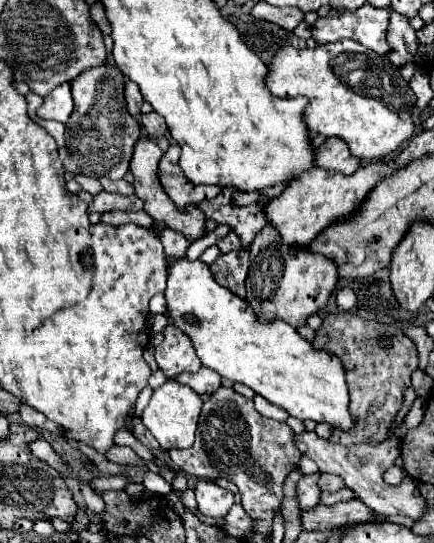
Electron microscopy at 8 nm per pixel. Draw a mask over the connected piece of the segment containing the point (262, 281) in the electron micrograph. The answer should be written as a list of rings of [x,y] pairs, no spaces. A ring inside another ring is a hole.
[[[265,225],[249,247],[251,267],[247,277],[247,303],[261,321],[287,321],[293,327],[307,325],[307,317],[323,309],[339,281],[337,267],[331,259],[315,255],[309,249],[293,249],[279,243],[271,225]],[[263,263],[269,263],[263,267]],[[283,265],[283,269],[281,269]],[[271,291],[271,293],[269,293]]]

